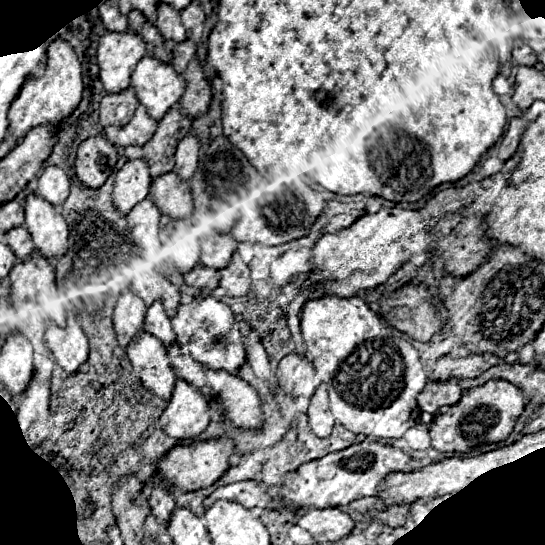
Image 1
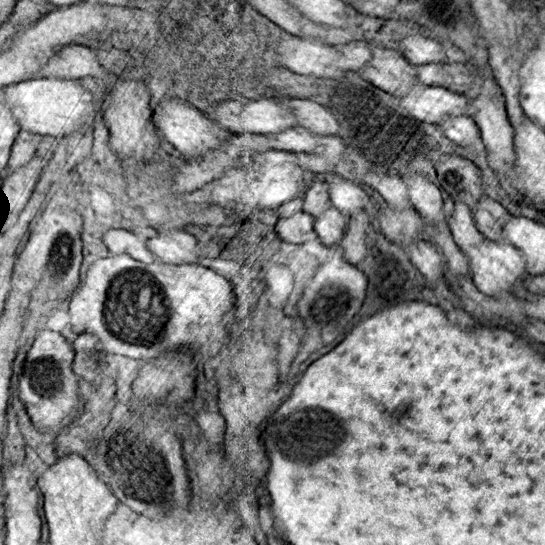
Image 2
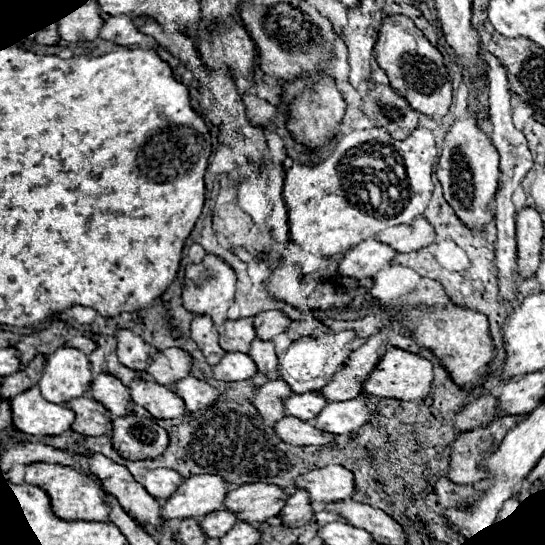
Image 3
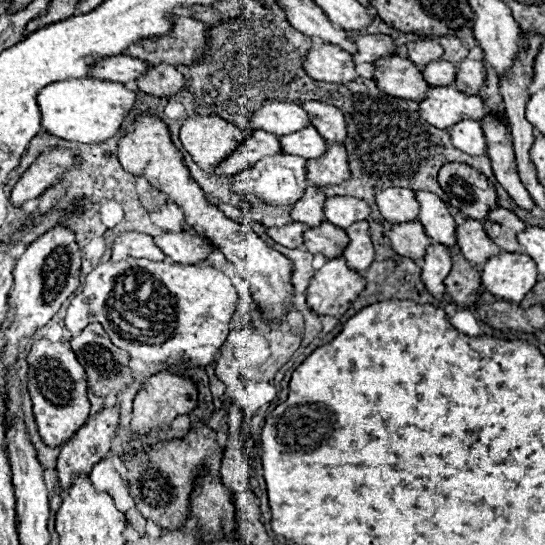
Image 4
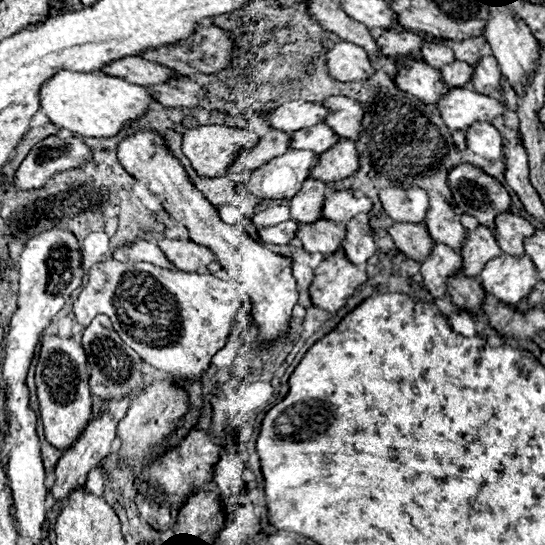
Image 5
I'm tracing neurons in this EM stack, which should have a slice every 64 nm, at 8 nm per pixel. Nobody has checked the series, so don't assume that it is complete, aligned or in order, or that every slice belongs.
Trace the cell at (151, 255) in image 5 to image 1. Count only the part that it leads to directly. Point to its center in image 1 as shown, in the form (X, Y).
(321, 418)

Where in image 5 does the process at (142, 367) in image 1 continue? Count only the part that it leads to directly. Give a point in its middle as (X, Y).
(293, 116)

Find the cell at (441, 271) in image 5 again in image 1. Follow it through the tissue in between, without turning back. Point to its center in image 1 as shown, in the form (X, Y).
(188, 150)

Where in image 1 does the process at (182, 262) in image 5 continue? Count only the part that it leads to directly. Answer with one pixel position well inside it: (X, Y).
(296, 372)

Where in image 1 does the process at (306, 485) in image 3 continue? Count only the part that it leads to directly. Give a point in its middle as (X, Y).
(69, 346)

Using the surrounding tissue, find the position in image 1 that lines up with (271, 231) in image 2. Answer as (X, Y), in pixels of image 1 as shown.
(248, 296)

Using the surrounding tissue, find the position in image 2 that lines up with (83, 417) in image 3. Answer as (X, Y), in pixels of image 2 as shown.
(501, 225)

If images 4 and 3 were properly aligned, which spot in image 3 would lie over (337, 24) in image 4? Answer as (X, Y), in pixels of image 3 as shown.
(333, 521)

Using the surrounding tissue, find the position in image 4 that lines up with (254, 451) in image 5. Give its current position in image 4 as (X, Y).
(259, 455)

